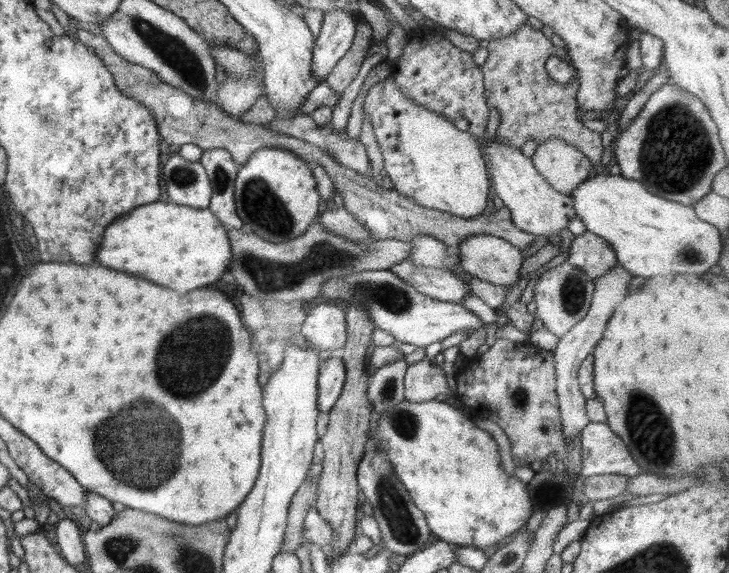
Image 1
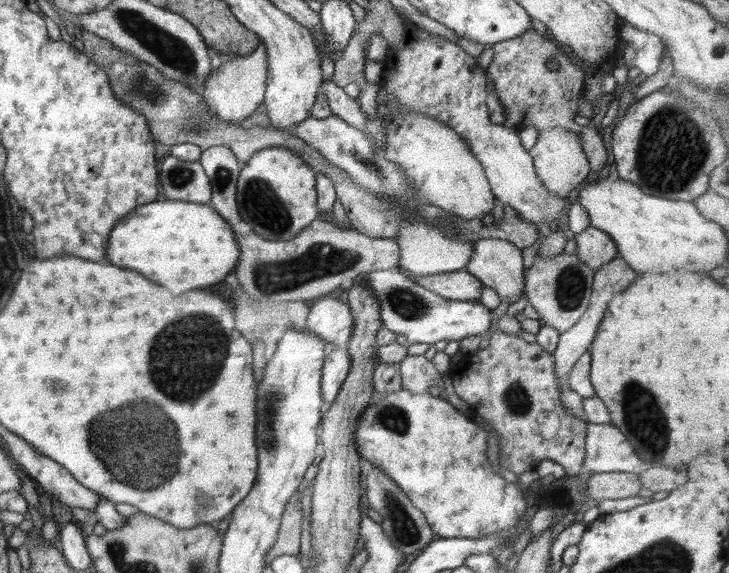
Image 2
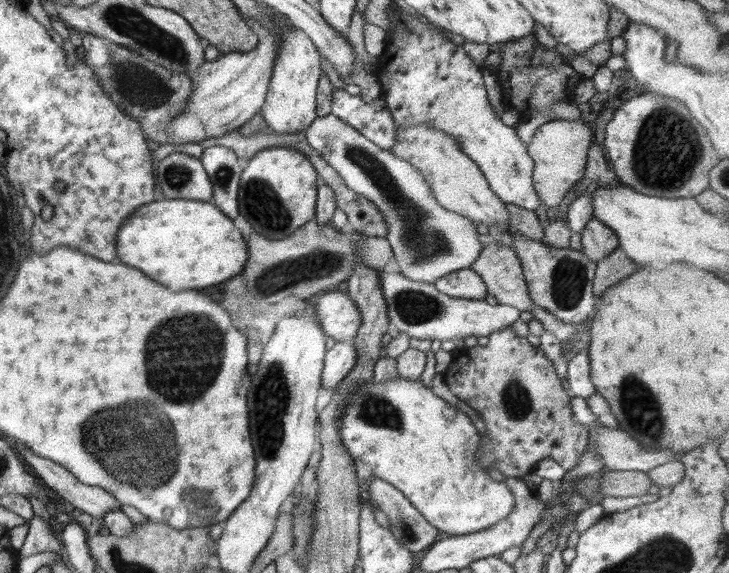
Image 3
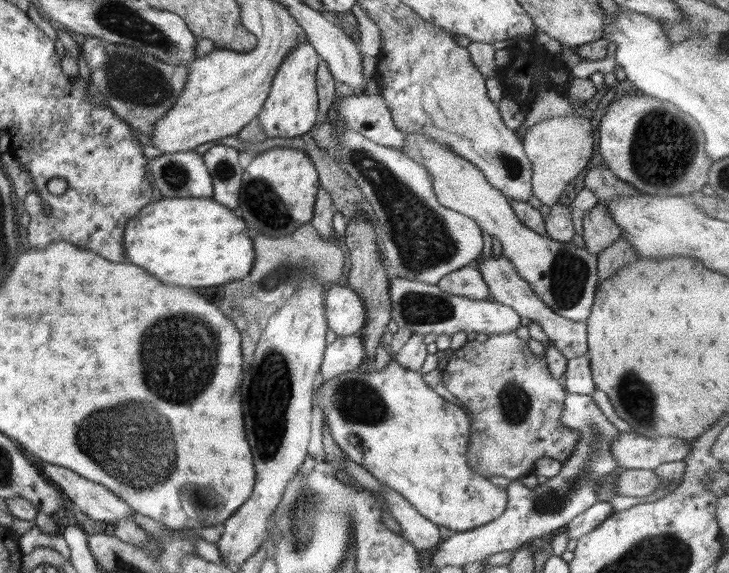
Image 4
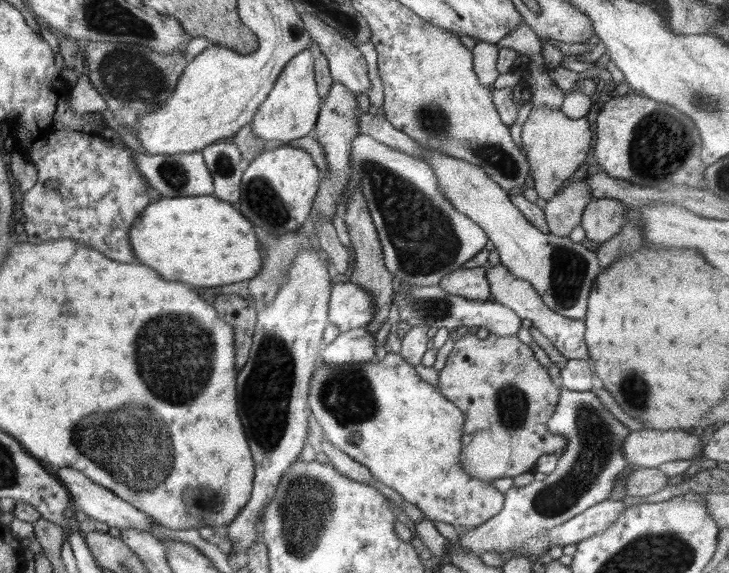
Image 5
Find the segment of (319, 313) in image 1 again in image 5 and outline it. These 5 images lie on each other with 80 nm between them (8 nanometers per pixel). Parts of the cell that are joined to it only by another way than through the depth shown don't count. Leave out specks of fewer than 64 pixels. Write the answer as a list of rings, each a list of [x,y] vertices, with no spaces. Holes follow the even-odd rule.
[[[336,279],[329,298],[329,323],[341,332],[367,327],[372,322],[375,304],[372,295],[352,280]]]

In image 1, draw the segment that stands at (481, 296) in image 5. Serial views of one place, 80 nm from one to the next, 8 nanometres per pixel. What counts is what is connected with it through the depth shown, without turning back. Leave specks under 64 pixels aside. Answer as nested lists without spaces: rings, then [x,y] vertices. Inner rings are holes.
[[[405,259],[392,266],[390,271],[422,294],[427,294],[437,301],[461,303],[471,291],[467,282],[451,270],[416,268],[412,262]]]

